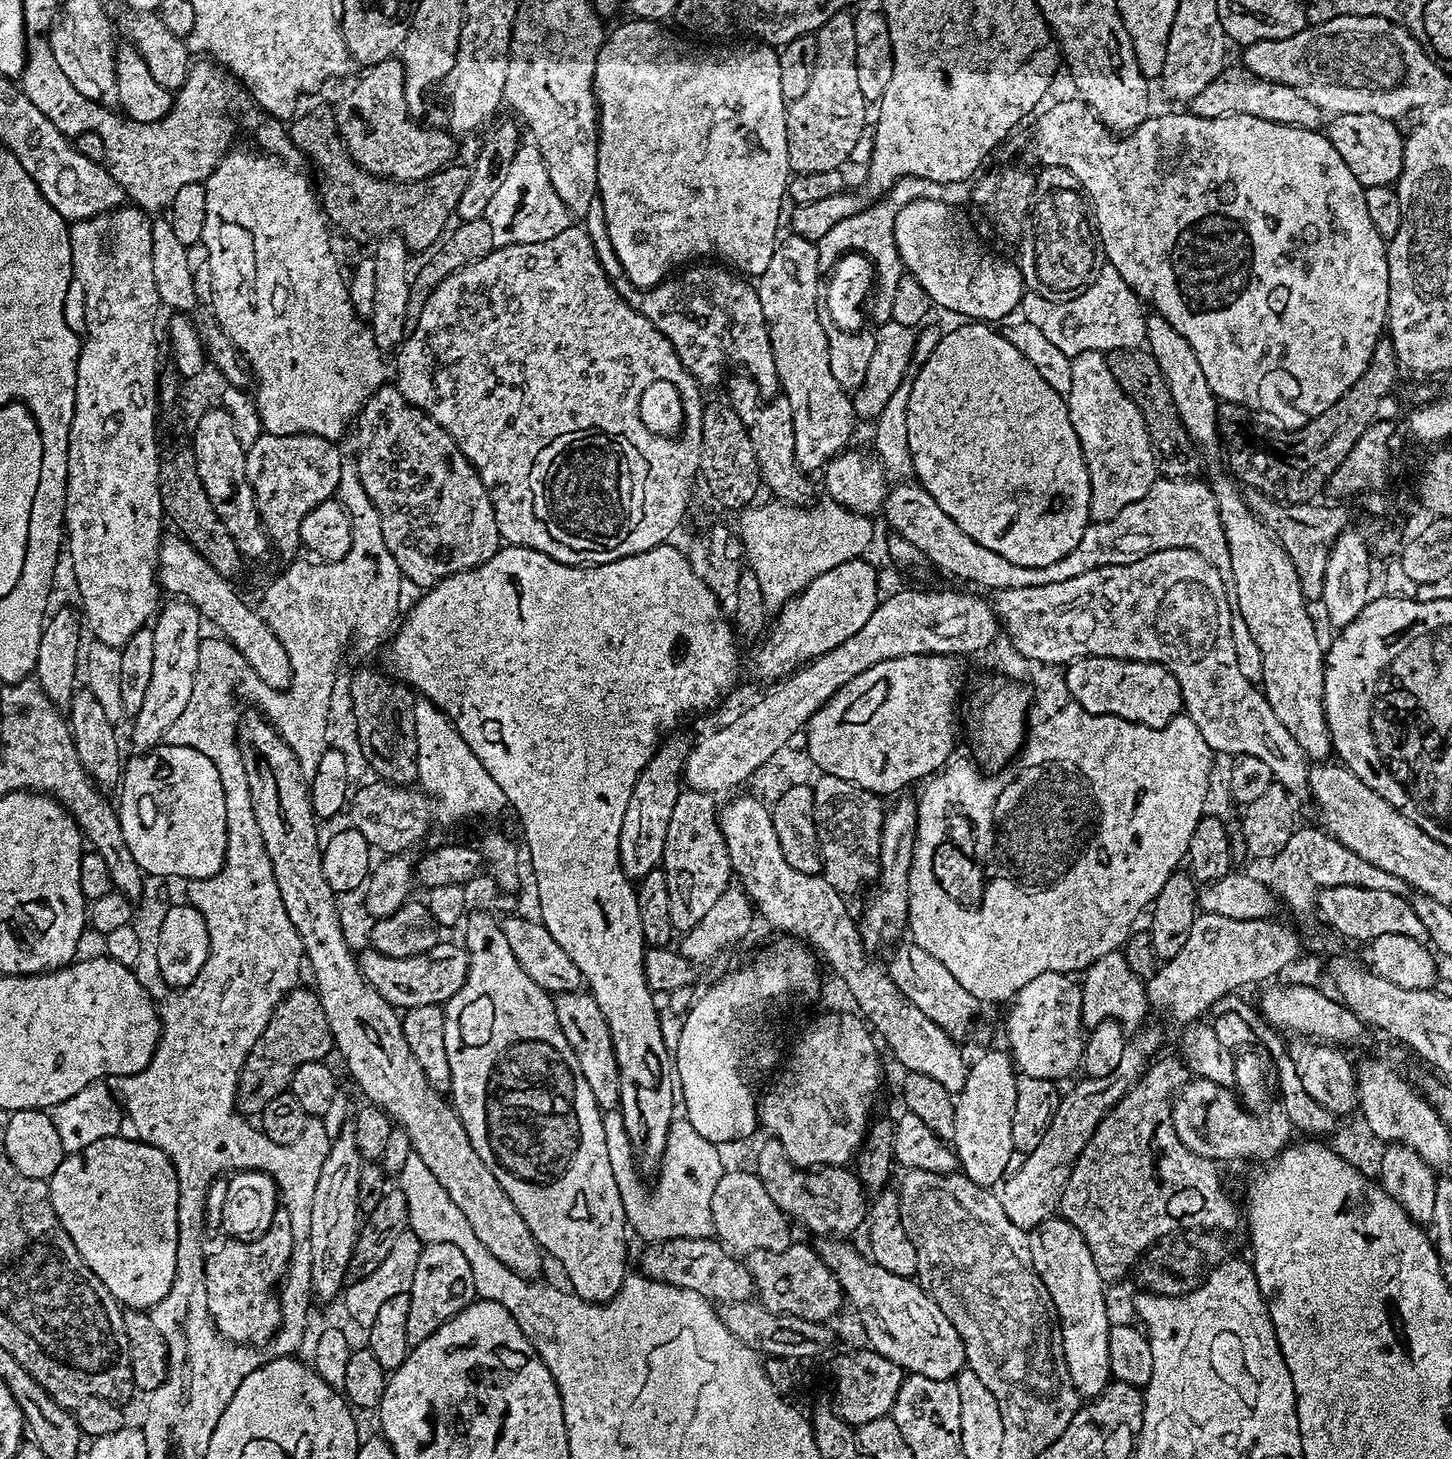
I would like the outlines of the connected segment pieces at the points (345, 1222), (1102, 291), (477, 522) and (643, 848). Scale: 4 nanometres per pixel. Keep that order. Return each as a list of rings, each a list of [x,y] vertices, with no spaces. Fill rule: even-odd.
[[[346,1122],[331,1144],[330,1153],[322,1164],[314,1190],[313,1209],[310,1212],[310,1250],[313,1255],[345,1253],[353,1256],[356,1233],[359,1232],[358,1181],[363,1159],[356,1146],[355,1126]]]
[[[1103,263],[1092,283],[1078,296],[1066,302],[1053,302],[1040,294],[1025,291],[1019,305],[1021,317],[1037,326],[1058,350],[1077,359],[1086,352],[1111,352],[1114,349],[1139,348],[1145,343],[1145,312],[1136,292],[1110,263]]]
[[[382,386],[365,400],[354,421],[354,432],[355,428],[358,478],[378,512],[383,541],[404,578],[412,579],[422,590],[427,590],[447,576],[477,568],[494,558],[502,541],[486,486],[454,438],[450,438],[430,414],[415,408],[394,386]]]
[[[680,734],[667,737],[656,748],[655,754],[635,782],[634,792],[630,794],[629,805],[622,818],[622,831],[619,834],[620,865],[623,873],[634,882],[659,867],[664,858],[667,827],[670,826],[674,805],[682,791],[684,764],[692,747],[684,737],[676,735]]]

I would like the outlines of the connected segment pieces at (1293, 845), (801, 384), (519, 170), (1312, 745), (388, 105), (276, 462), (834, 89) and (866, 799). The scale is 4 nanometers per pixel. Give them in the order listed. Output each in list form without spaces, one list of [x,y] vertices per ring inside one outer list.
[[[1297,827],[1296,832],[1286,842],[1286,846],[1271,861],[1272,880],[1270,884],[1281,897],[1288,899],[1292,908],[1313,907],[1321,888],[1333,888],[1334,886],[1362,886],[1370,890],[1390,890],[1390,894],[1398,894],[1402,897],[1409,895],[1410,889],[1402,878],[1394,878],[1394,874],[1386,874],[1386,870],[1378,870],[1370,862],[1358,858],[1342,842],[1338,842],[1335,836],[1329,834],[1323,827],[1304,828]]]
[[[788,234],[785,240],[783,237],[777,243],[774,254],[770,258],[770,266],[766,266],[766,270],[758,277],[758,283],[756,284],[756,293],[762,302],[762,314],[766,318],[766,326],[768,327],[770,342],[774,350],[774,362],[776,363],[778,378],[780,379],[780,392],[790,402],[790,410],[794,410],[794,458],[805,474],[813,474],[812,472],[819,473],[829,460],[832,460],[833,457],[839,456],[841,452],[845,451],[849,447],[848,439],[852,436],[852,427],[858,424],[856,410],[852,406],[852,396],[849,395],[845,388],[838,386],[838,381],[834,379],[834,373],[830,371],[830,350],[826,342],[826,330],[822,330],[822,322],[818,322],[818,298],[822,295],[820,279],[822,279],[822,273],[818,266],[818,250],[815,243],[801,236]]]
[[[531,142],[523,143],[514,156],[505,181],[494,194],[484,215],[490,222],[496,247],[545,241],[572,226],[571,213],[553,190],[544,162],[541,152]]]
[[[1241,487],[1237,488],[1216,488],[1212,491],[1215,496],[1215,502],[1219,510],[1219,518],[1222,520],[1222,528],[1226,534],[1226,546],[1230,546],[1230,570],[1234,570],[1234,590],[1236,598],[1234,607],[1242,610],[1242,618],[1246,622],[1246,627],[1250,630],[1250,635],[1253,636],[1258,650],[1262,650],[1262,691],[1269,702],[1274,713],[1278,714],[1278,719],[1290,730],[1290,735],[1298,742],[1302,750],[1305,752],[1309,761],[1324,762],[1333,755],[1332,739],[1328,736],[1328,723],[1324,717],[1324,653],[1325,645],[1320,645],[1320,636],[1316,633],[1316,624],[1312,621],[1312,616],[1308,613],[1310,608],[1309,601],[1305,600],[1302,590],[1298,586],[1298,570],[1294,570],[1294,562],[1290,560],[1290,554],[1286,554],[1286,550],[1282,546],[1282,542],[1278,537],[1271,532],[1266,525],[1250,510],[1250,506],[1245,502]]]
[[[396,58],[383,60],[365,72],[368,73],[353,83],[347,99],[339,104],[346,108],[346,138],[360,138],[360,154],[372,154],[372,169],[368,173],[381,180],[408,184],[451,165],[457,159],[457,137],[443,127],[423,128],[412,121],[415,119],[408,111],[404,93],[403,63]]]
[[[264,432],[247,445],[246,478],[254,490],[260,523],[268,533],[271,547],[287,558],[301,551],[300,527],[306,514],[337,495],[342,452],[336,448],[339,447],[333,441],[305,432],[285,436]]]
[[[847,11],[834,14],[814,33],[818,46],[818,58],[814,62],[814,74],[810,78],[810,87],[802,98],[787,105],[786,130],[788,131],[788,166],[793,173],[814,174],[817,170],[834,170],[850,160],[851,151],[866,127],[862,98],[862,89],[858,86],[858,66],[854,58],[854,22]]]
[[[817,775],[812,784],[814,794],[814,822],[820,843],[820,857],[824,863],[823,875],[834,890],[838,890],[845,898],[852,898],[855,892],[860,892],[864,884],[871,885],[880,874],[880,847],[882,846],[882,832],[885,805],[881,797],[870,790],[862,790],[862,786],[854,786],[854,782],[846,782],[846,778]]]

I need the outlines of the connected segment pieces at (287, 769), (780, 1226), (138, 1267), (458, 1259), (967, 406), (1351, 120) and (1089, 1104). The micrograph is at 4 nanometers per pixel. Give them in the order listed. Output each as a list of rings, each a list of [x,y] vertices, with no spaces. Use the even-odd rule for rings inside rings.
[[[256,710],[250,711],[248,717],[243,717],[243,727],[239,729],[239,746],[244,755],[246,775],[250,782],[250,794],[253,796],[254,814],[258,818],[258,830],[262,830],[262,842],[266,846],[266,854],[272,863],[274,878],[278,882],[278,890],[282,894],[282,906],[286,906],[286,914],[290,922],[294,922],[294,930],[298,930],[298,938],[302,938],[302,946],[307,967],[312,967],[312,976],[316,979],[314,991],[320,997],[322,1010],[326,1010],[326,1022],[332,1031],[335,1051],[344,1055],[348,1063],[348,1072],[352,1080],[364,1091],[364,1100],[387,1112],[393,1121],[409,1134],[412,1151],[430,1169],[430,1174],[442,1182],[442,1190],[450,1194],[450,1202],[466,1214],[466,1222],[470,1222],[470,1230],[478,1237],[478,1242],[502,1262],[502,1266],[510,1266],[514,1274],[524,1280],[537,1279],[544,1268],[546,1253],[540,1243],[530,1234],[530,1226],[526,1226],[526,1218],[518,1214],[518,1206],[510,1202],[510,1194],[502,1190],[498,1178],[490,1174],[490,1166],[478,1158],[478,1150],[470,1142],[466,1134],[466,1126],[462,1126],[460,1115],[451,1103],[426,1082],[426,1074],[422,1074],[422,1066],[418,1066],[406,1034],[402,1034],[402,1016],[393,1008],[370,982],[366,982],[357,957],[351,946],[347,944],[342,934],[341,923],[338,920],[338,910],[335,909],[337,893],[332,891],[330,882],[326,882],[326,874],[322,874],[322,845],[319,842],[316,827],[318,817],[312,811],[310,784],[300,777],[300,760],[290,746],[276,732],[271,724]]]
[[[728,1170],[722,1178],[718,1178],[712,1199],[712,1226],[720,1243],[736,1254],[747,1254],[754,1250],[781,1252],[794,1242],[789,1217],[784,1215],[781,1208],[774,1206],[774,1198],[766,1194],[766,1186],[752,1170]]]
[[[102,1138],[81,1152],[65,1155],[48,1181],[48,1189],[60,1225],[70,1234],[78,1254],[121,1305],[147,1311],[169,1293],[178,1262],[178,1178],[162,1150],[141,1139]]]
[[[450,1242],[424,1244],[420,1249],[418,1267],[414,1270],[414,1282],[410,1282],[407,1294],[410,1298],[410,1315],[406,1317],[406,1338],[409,1345],[415,1346],[430,1338],[438,1326],[457,1316],[477,1299],[474,1273],[470,1270],[466,1254],[462,1254],[458,1246],[450,1246]]]
[[[960,322],[957,328],[945,331],[938,348],[932,352],[928,360],[921,365],[917,376],[913,377],[911,394],[907,408],[908,420],[908,444],[915,466],[915,477],[920,487],[927,490],[942,506],[946,514],[960,529],[970,534],[974,542],[986,546],[986,550],[994,550],[994,554],[1002,554],[1015,565],[1028,567],[1044,567],[1058,562],[1070,554],[1078,542],[1081,541],[1085,528],[1090,523],[1089,502],[1091,486],[1087,465],[1083,458],[1081,442],[1069,418],[1069,410],[1065,397],[1062,397],[1052,386],[1047,385],[1046,380],[1038,374],[1038,370],[1013,345],[1003,334],[983,322]]]
[[[1346,114],[1333,115],[1326,124],[1328,141],[1342,154],[1342,162],[1350,166],[1350,174],[1358,178],[1365,189],[1370,186],[1392,186],[1402,172],[1404,157],[1405,133],[1396,129],[1393,121],[1382,118],[1378,114]]]
[[[1141,1027],[1137,1031],[1141,1032],[1129,1039],[1126,1050],[1122,1050],[1122,1058],[1114,1074],[1106,1078],[1093,1076],[1080,1078],[1069,1092],[1065,1091],[1061,1095],[1060,1105],[1054,1114],[1054,1122],[1050,1122],[1050,1130],[1046,1130],[1042,1143],[1021,1159],[1024,1161],[1016,1173],[1013,1171],[1003,1181],[998,1195],[1002,1202],[1002,1210],[1006,1210],[1006,1218],[1010,1218],[1014,1226],[1025,1230],[1036,1230],[1057,1215],[1060,1199],[1066,1190],[1066,1182],[1089,1138],[1102,1122],[1104,1115],[1144,1077],[1150,1061],[1157,1055],[1155,1052],[1164,1044],[1163,1030],[1148,1027]]]

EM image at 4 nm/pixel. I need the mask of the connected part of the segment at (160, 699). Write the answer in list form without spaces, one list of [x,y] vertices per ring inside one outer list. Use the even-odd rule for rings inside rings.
[[[170,600],[161,607],[152,624],[153,669],[144,695],[142,708],[133,715],[130,740],[135,753],[144,754],[163,741],[165,732],[181,715],[191,695],[198,665],[198,650],[202,639],[200,626],[204,622],[198,608],[185,600]]]

